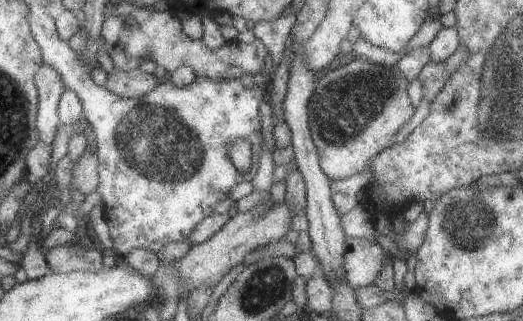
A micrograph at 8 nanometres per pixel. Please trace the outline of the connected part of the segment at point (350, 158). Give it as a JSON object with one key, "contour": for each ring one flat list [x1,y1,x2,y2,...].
{"contour":[[355,57,351,63,343,67,337,67,333,71,325,69,317,75,315,89,309,99,309,129,311,139,317,147,319,167,329,181,347,179,355,173,361,173,371,159,375,159,381,151,385,151,391,145,391,139,415,113,415,107,411,107,407,97,407,85,409,81,405,81,405,77,397,73,395,67,387,69,383,65,373,65,359,57]]}

